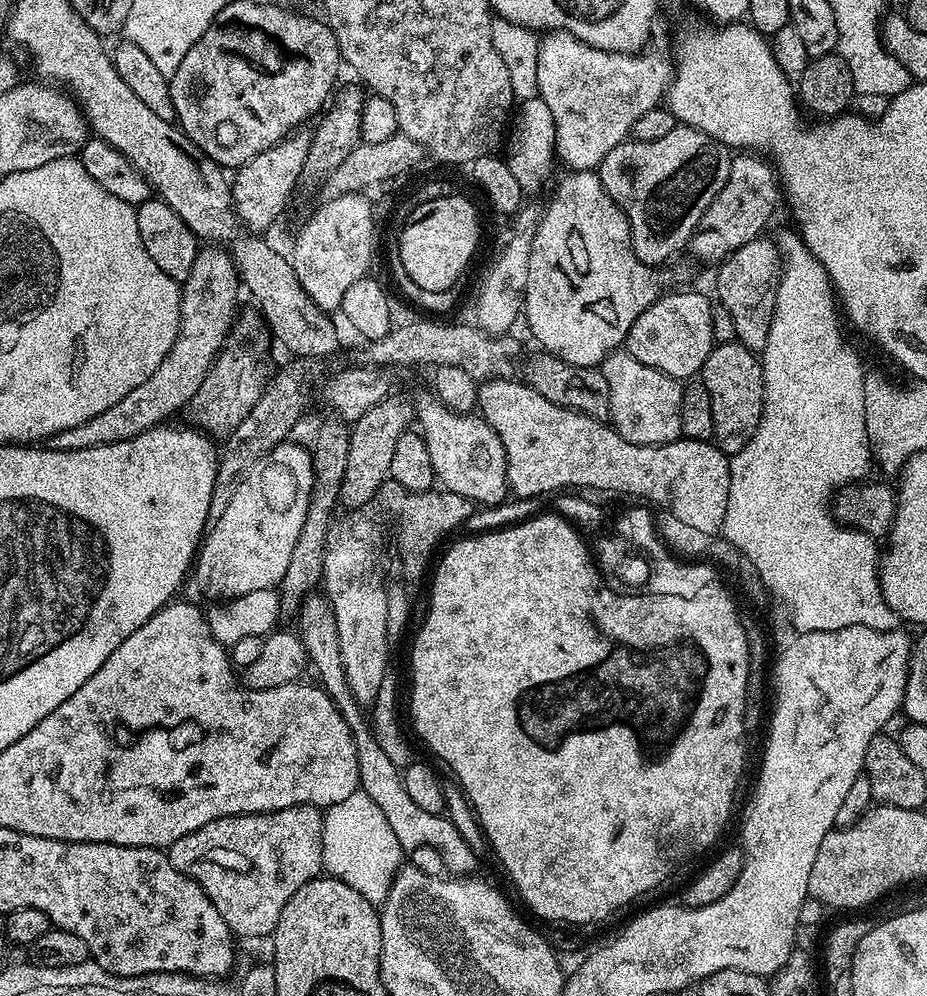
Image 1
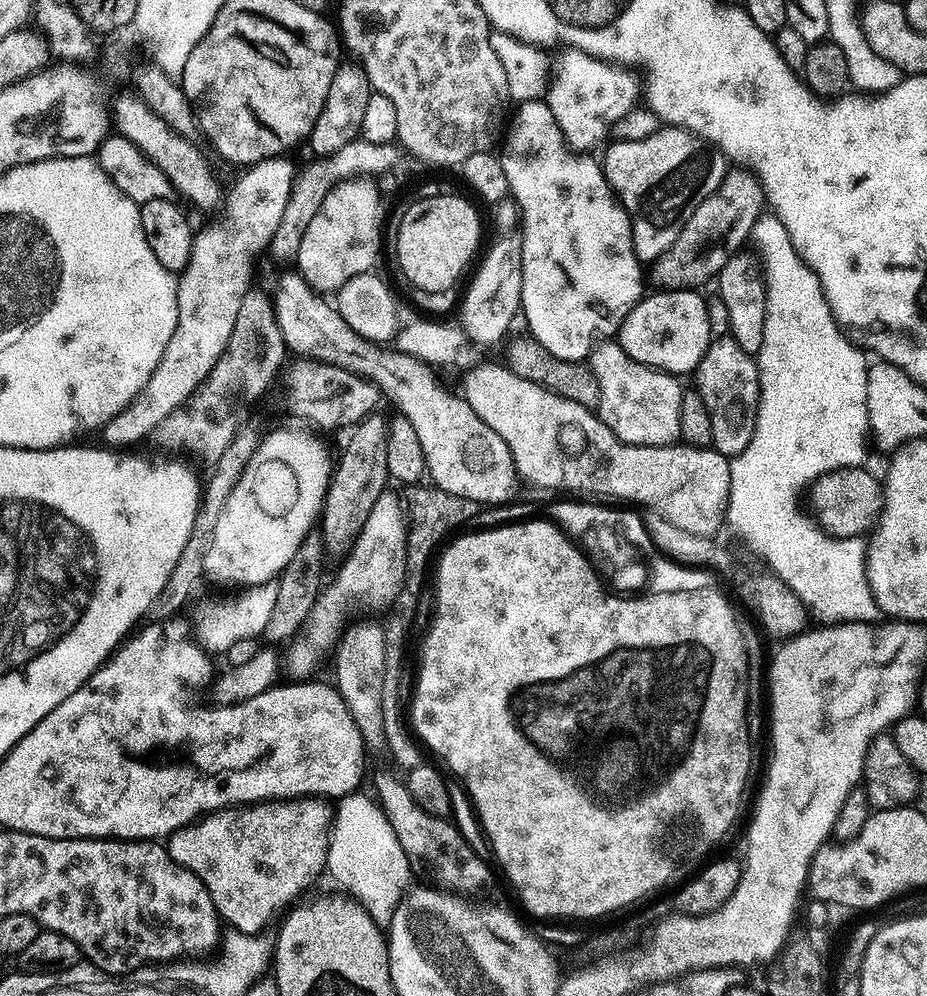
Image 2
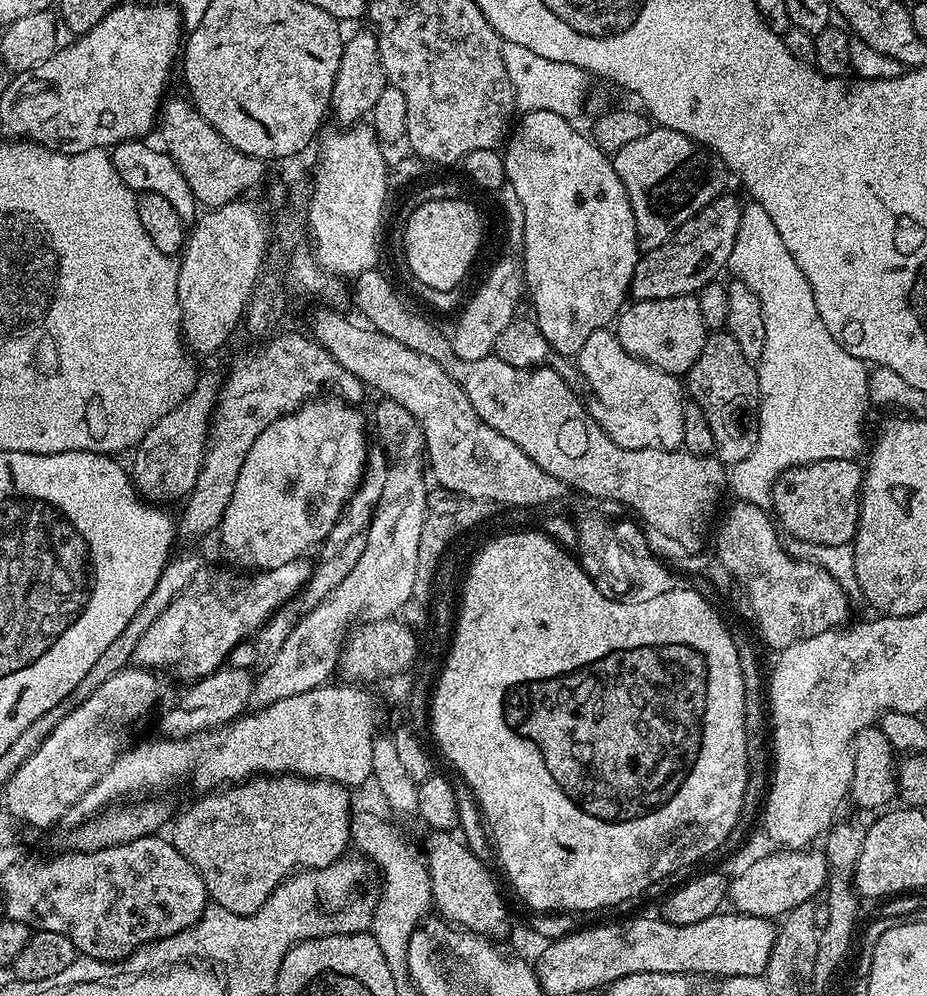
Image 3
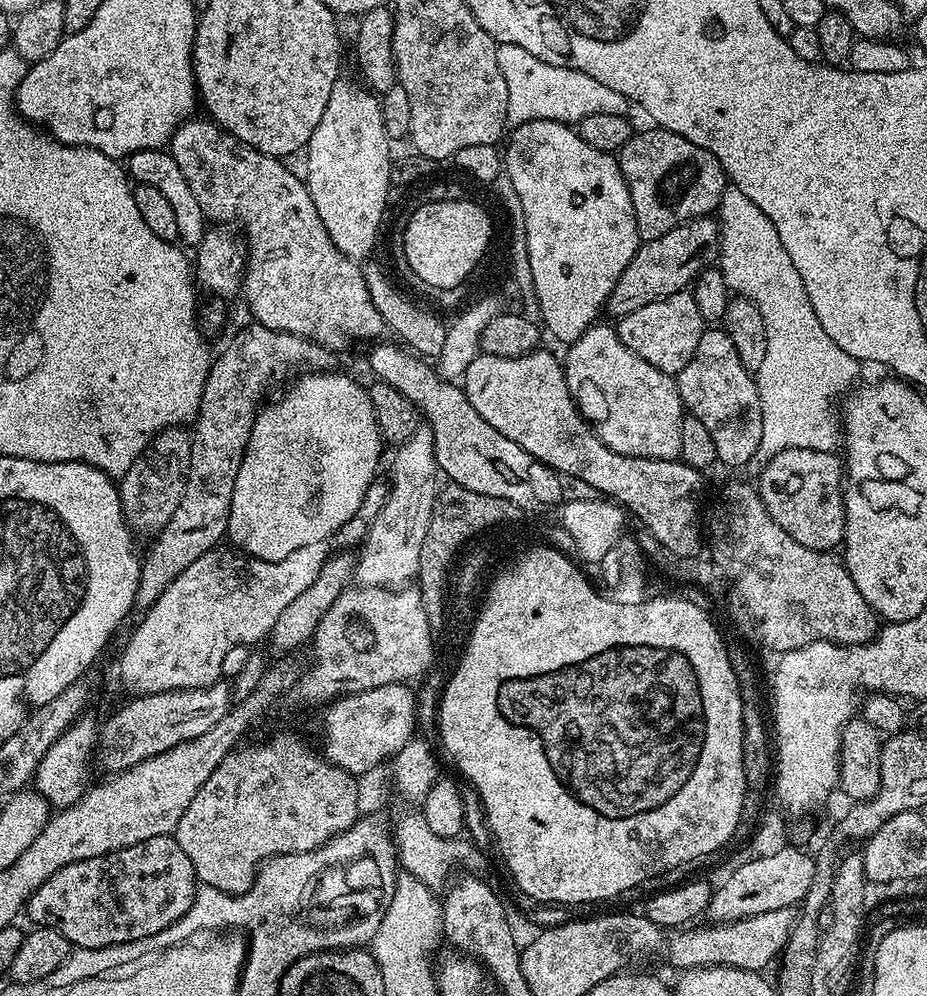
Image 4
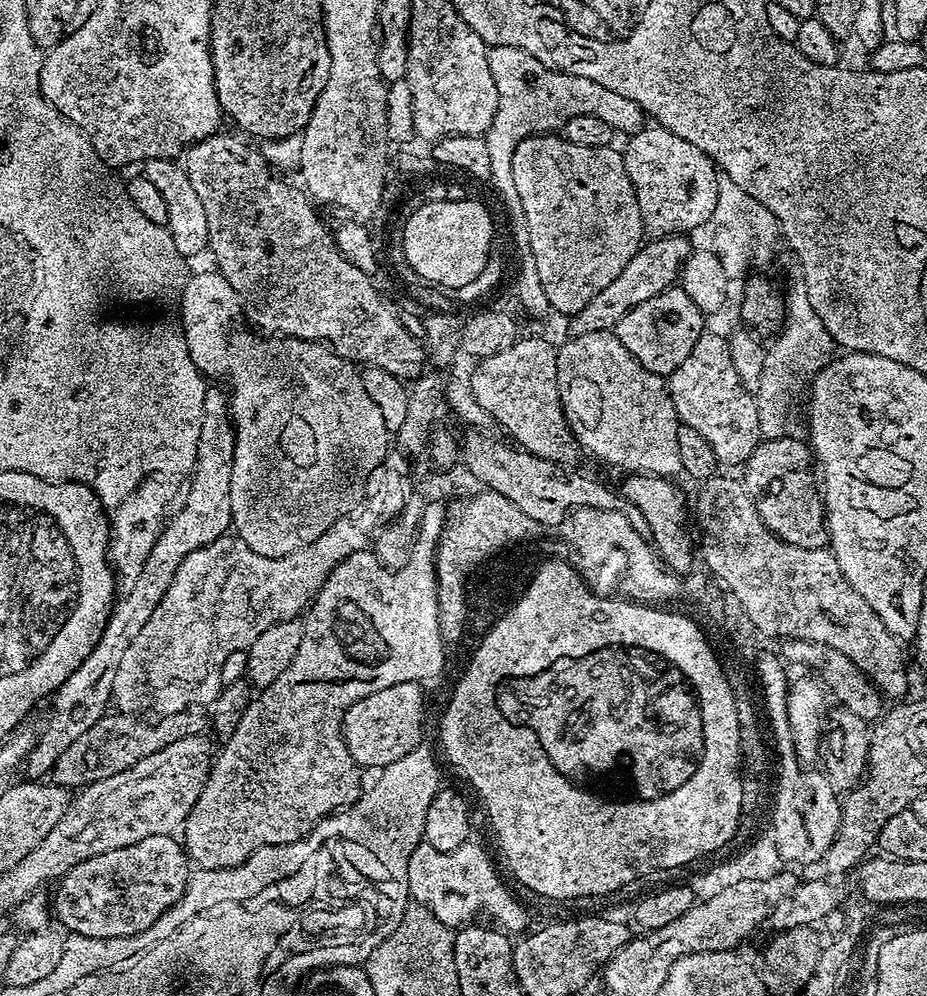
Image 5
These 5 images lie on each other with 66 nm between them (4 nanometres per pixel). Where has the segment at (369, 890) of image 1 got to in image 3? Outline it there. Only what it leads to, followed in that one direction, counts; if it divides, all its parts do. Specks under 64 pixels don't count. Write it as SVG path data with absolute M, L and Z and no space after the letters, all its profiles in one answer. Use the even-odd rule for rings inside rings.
M357 811L353 815L350 840L353 845L357 844L361 848L359 851L378 869L379 879L380 876L384 879L384 885L380 888L380 897L375 897L374 900L376 909L372 915L370 934L376 939L378 946L382 946L382 954L386 954L386 962L390 970L397 978L407 977L406 953L412 931L429 915L433 907L432 887L428 881L425 861L418 860L408 849L407 842L396 833L394 825L387 824L382 817L375 816L372 812Z

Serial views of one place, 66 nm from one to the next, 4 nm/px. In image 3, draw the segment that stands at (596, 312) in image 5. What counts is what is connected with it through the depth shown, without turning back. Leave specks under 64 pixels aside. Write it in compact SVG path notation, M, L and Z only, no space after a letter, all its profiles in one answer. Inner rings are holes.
M721 194L710 201L698 214L694 214L665 244L654 250L644 252L636 261L636 269L632 275L630 296L633 301L657 300L658 298L674 298L675 296L690 296L699 292L702 286L713 283L721 271L725 271L730 254L734 250L734 242L738 236L740 225L741 201L736 201L729 194Z

